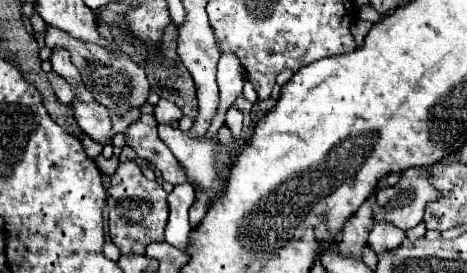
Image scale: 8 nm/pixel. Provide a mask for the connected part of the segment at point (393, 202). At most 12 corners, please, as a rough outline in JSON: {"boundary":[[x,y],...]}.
{"boundary":[[410,167],[376,193],[374,219],[416,227],[440,191]]}

